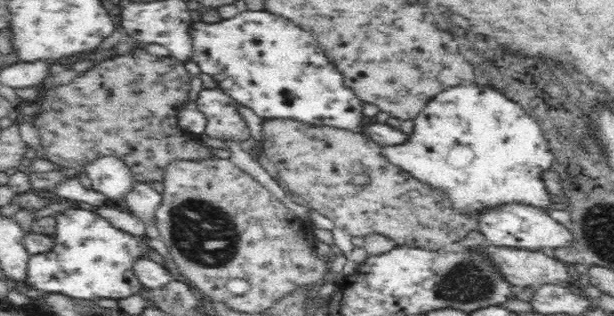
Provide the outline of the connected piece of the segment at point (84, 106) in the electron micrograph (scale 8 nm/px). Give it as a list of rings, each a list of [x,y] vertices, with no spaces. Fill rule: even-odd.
[[[141,48],[129,50],[129,52],[127,52],[127,60],[119,60],[119,64],[121,64],[121,62],[127,62],[127,72],[125,72],[125,74],[119,74],[119,70],[117,70],[117,72],[105,72],[103,76],[89,76],[91,72],[87,70],[87,72],[83,72],[83,74],[77,74],[77,78],[75,78],[75,80],[81,80],[81,82],[91,82],[91,84],[87,84],[87,88],[85,88],[85,86],[83,86],[83,88],[75,88],[75,86],[67,84],[67,86],[49,86],[49,88],[45,90],[45,112],[37,118],[35,128],[37,128],[39,134],[41,134],[43,154],[47,156],[49,162],[59,164],[61,170],[51,172],[51,174],[33,174],[33,172],[29,172],[29,180],[31,180],[33,190],[39,190],[39,192],[41,192],[41,190],[43,190],[43,192],[53,192],[55,186],[59,186],[65,178],[69,178],[69,176],[81,176],[81,174],[83,174],[81,168],[83,168],[87,162],[91,162],[91,160],[95,160],[95,158],[101,158],[101,156],[117,156],[117,158],[121,158],[121,160],[133,170],[135,180],[141,180],[141,182],[147,182],[147,184],[151,184],[151,182],[163,182],[165,170],[167,170],[169,164],[173,164],[175,160],[203,160],[205,156],[213,156],[211,148],[207,148],[203,142],[201,142],[201,144],[195,142],[195,140],[191,138],[191,134],[185,134],[185,130],[179,128],[177,112],[179,112],[179,108],[185,106],[185,102],[189,100],[189,86],[191,86],[191,80],[193,80],[193,74],[189,74],[189,72],[185,70],[183,62],[179,62],[177,58],[171,58],[171,56],[169,56],[169,58],[151,56],[151,54],[147,54],[145,50],[141,50]]]

